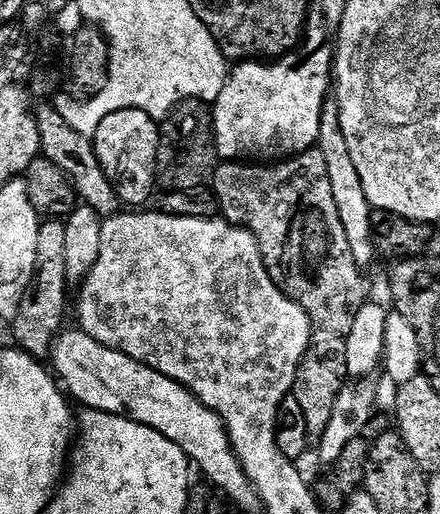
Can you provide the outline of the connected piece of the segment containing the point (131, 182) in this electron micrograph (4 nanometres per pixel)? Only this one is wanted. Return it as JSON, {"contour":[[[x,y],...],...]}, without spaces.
{"contour":[[[121,110],[109,113],[101,125],[97,125],[94,137],[95,156],[113,189],[117,193],[120,204],[131,209],[139,209],[150,204],[156,190],[155,162],[159,152],[160,124],[151,119],[150,115],[141,110]]]}

